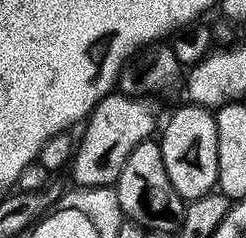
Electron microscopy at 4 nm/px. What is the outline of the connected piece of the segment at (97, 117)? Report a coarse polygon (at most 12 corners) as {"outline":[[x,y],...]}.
{"outline":[[112,90],[69,163],[79,188],[114,186],[152,139],[150,99]]}

